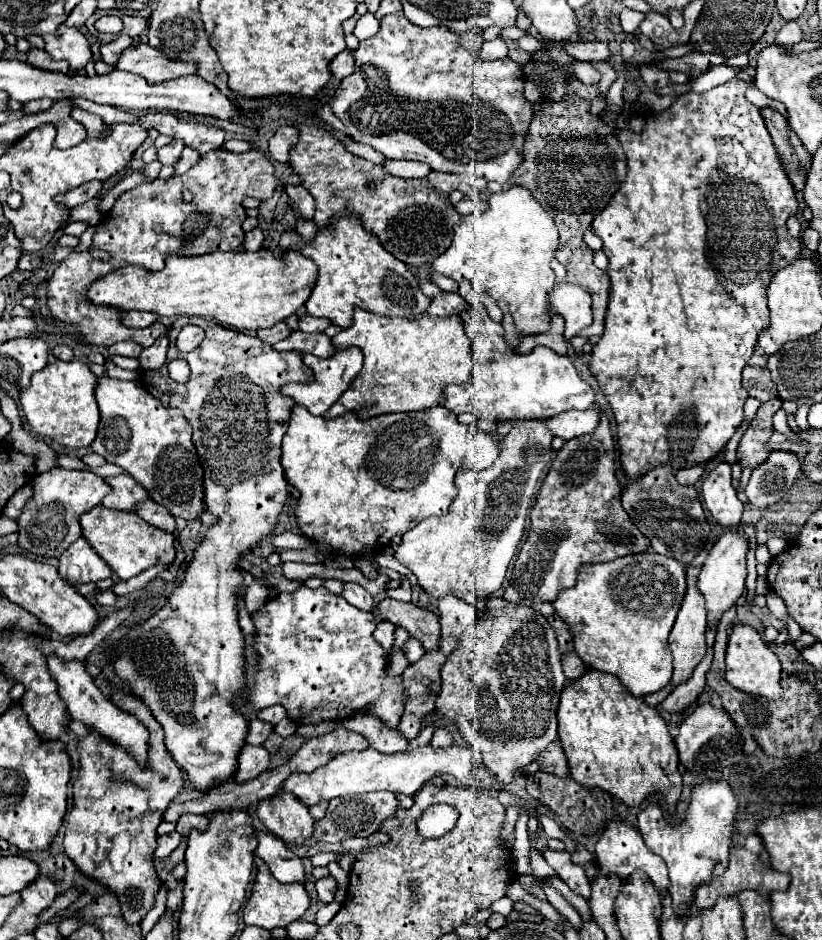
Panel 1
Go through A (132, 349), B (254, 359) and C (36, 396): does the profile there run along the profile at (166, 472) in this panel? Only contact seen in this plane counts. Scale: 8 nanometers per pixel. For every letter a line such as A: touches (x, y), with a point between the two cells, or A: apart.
A: apart
B: touches (192, 435)
C: touches (99, 411)

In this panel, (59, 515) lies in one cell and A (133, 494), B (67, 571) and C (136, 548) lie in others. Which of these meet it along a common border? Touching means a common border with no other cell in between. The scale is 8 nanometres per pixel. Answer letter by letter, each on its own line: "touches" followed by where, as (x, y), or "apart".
A: touches (108, 492)
B: touches (68, 546)
C: touches (83, 515)

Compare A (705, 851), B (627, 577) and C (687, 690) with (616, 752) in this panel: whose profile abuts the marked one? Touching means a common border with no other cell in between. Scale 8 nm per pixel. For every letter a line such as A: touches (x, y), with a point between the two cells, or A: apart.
A: touches (666, 812)
B: touches (617, 680)
C: touches (660, 711)

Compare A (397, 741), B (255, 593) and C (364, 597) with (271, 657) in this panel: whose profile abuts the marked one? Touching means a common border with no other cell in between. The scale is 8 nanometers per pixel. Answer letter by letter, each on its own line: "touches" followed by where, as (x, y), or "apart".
A: touches (372, 717)
B: touches (260, 606)
C: touches (355, 606)

